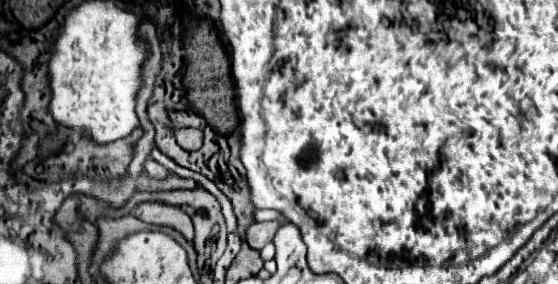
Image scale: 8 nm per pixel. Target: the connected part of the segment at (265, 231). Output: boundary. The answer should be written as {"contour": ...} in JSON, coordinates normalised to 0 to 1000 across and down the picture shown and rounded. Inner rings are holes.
{"contour":[[[471,778],[471,785],[453,785],[446,806],[443,806],[443,856],[468,884],[475,856],[482,856],[493,827],[493,813],[500,806],[500,778]]]}

